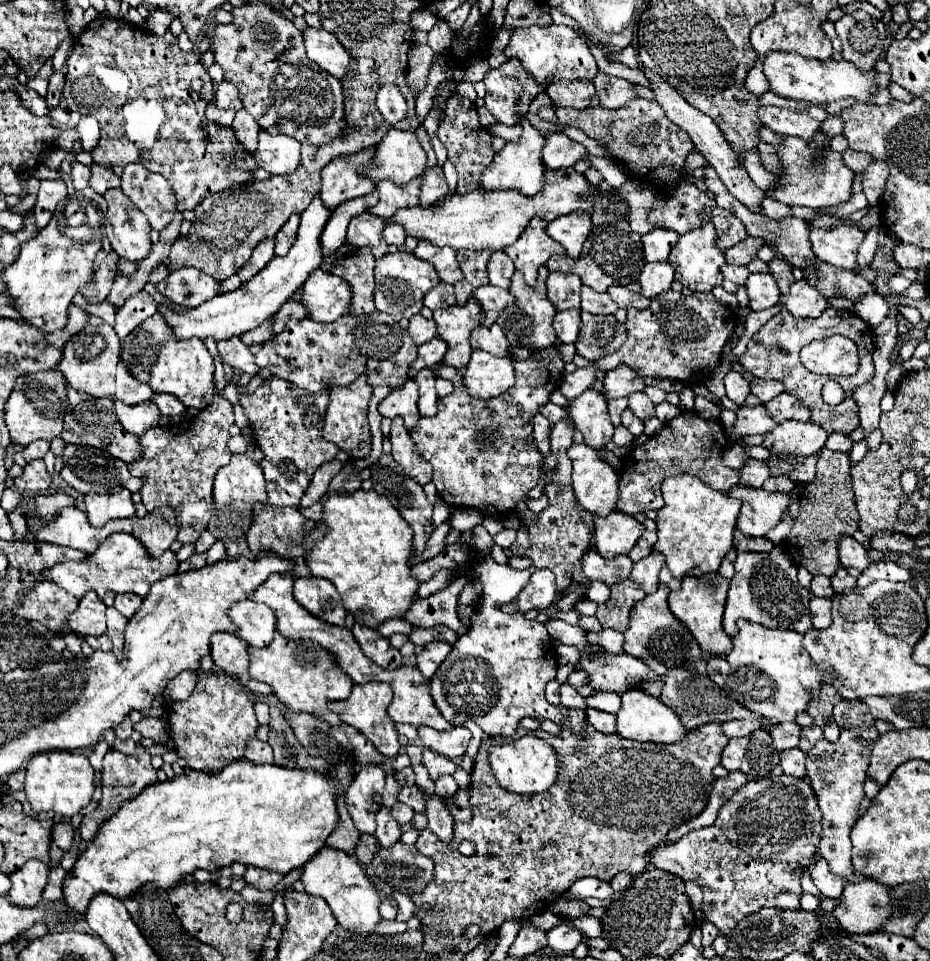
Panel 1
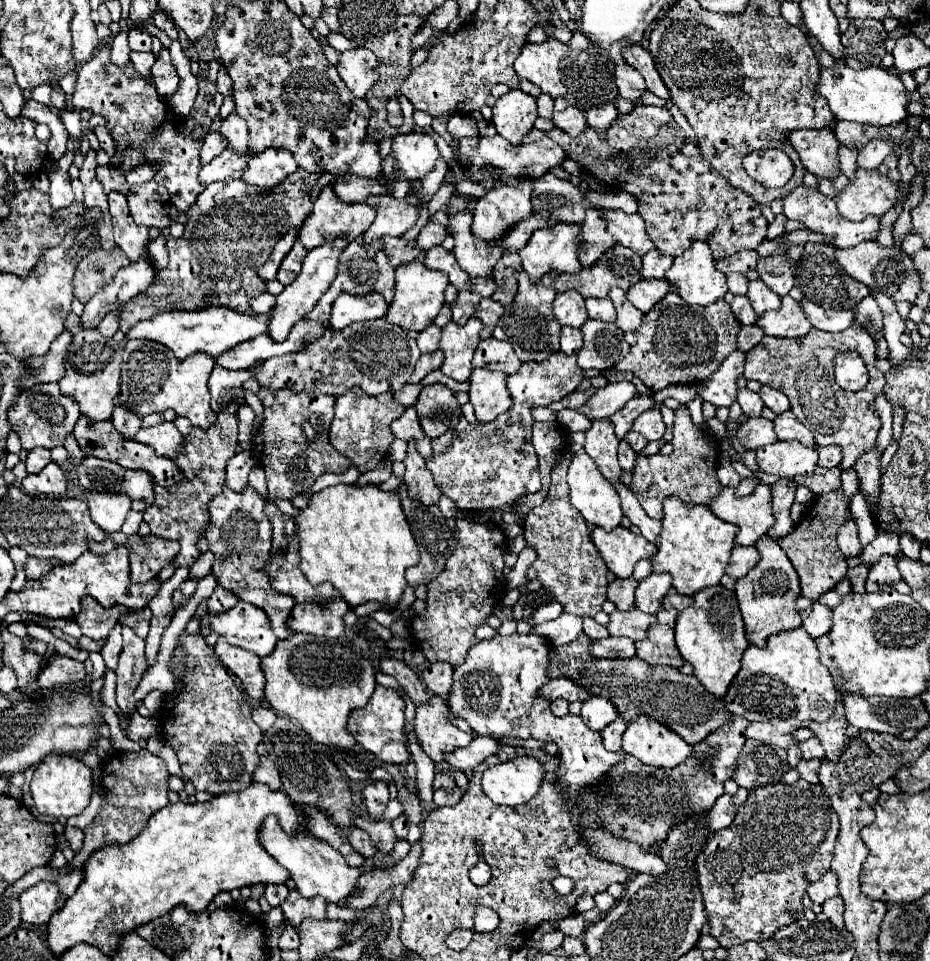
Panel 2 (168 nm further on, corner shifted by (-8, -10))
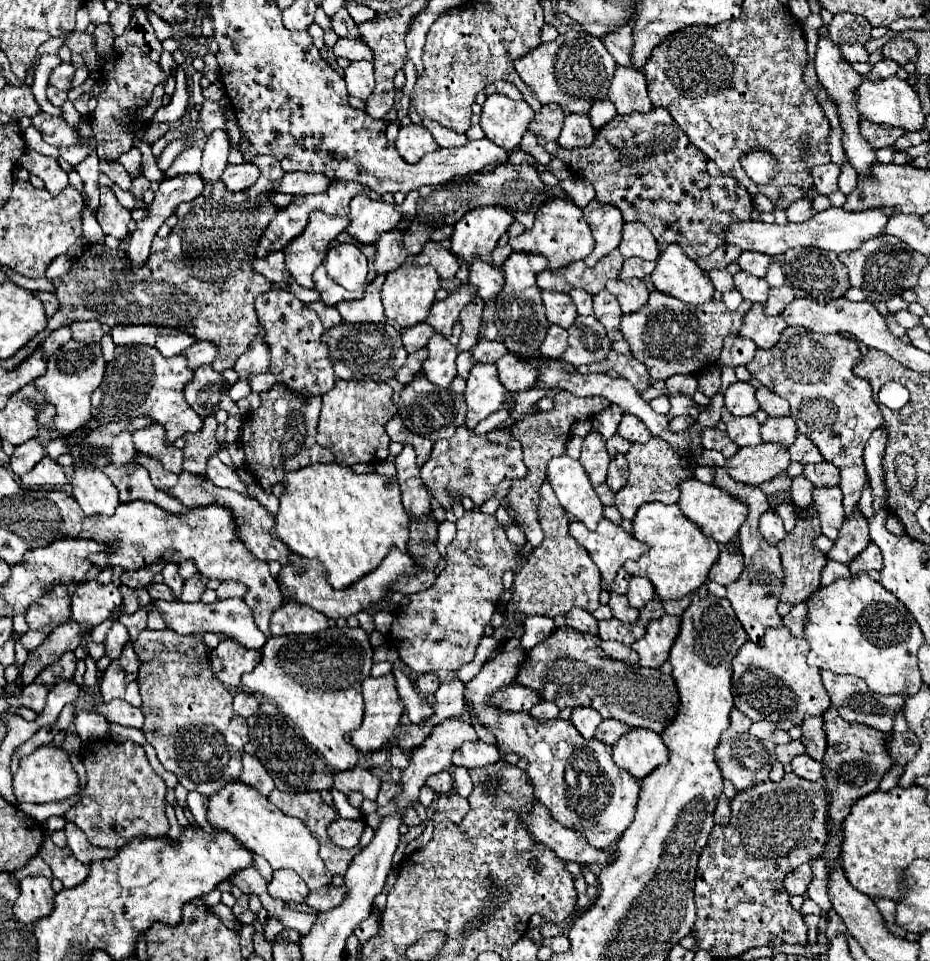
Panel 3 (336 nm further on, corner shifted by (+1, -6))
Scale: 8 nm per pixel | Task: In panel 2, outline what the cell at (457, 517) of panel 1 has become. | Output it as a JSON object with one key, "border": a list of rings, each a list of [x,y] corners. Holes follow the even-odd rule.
{"border":[[[401,482],[397,486],[397,494],[401,498],[401,506],[403,506],[407,522],[411,526],[411,532],[413,532],[413,536],[417,536],[415,542],[417,542],[419,552],[421,552],[421,562],[417,566],[409,568],[405,576],[407,576],[407,582],[411,586],[419,586],[421,582],[431,582],[437,574],[443,572],[443,566],[445,566],[447,558],[451,556],[451,552],[455,548],[455,542],[457,542],[457,538],[455,538],[455,520],[453,518],[445,518],[441,514],[439,506],[425,506],[419,500],[411,500],[409,494],[407,494],[405,482]]]}

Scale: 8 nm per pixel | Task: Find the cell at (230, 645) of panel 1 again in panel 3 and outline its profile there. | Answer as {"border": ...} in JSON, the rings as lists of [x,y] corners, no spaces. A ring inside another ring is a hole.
{"border":[[[232,640],[220,642],[210,652],[212,670],[226,686],[238,686],[242,674],[252,672],[252,668],[256,668],[258,662],[260,662],[260,650],[240,648],[238,644],[232,644]]]}

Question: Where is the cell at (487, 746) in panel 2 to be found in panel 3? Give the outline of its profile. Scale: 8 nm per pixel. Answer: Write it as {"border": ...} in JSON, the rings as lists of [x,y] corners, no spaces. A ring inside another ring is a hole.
{"border":[[[480,740],[478,742],[466,742],[452,756],[454,766],[464,766],[464,768],[490,766],[490,764],[496,764],[498,760],[500,760],[498,748],[490,746],[490,744],[484,744]]]}

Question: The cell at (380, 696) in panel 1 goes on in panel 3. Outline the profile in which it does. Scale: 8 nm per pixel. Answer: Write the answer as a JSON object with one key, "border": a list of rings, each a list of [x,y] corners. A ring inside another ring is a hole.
{"border":[[[392,672],[386,676],[380,676],[380,678],[368,676],[362,684],[362,696],[364,696],[364,704],[366,704],[366,714],[364,714],[362,726],[350,734],[350,742],[360,752],[370,754],[374,750],[380,750],[394,736],[394,730],[396,730],[400,716],[404,712],[404,702],[400,700],[400,696],[396,692],[396,678]]]}

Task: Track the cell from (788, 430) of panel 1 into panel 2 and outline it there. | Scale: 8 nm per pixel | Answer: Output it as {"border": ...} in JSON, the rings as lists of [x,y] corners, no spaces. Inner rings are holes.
{"border":[[[777,440],[757,450],[757,464],[763,472],[779,478],[793,478],[797,474],[811,476],[817,466],[817,446]]]}

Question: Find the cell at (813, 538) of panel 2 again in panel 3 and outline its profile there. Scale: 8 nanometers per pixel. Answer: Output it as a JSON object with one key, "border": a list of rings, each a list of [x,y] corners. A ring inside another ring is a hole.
{"border":[[[812,512],[812,518],[808,518],[808,520],[798,518],[794,532],[788,534],[782,542],[778,542],[778,552],[782,556],[782,570],[784,570],[780,602],[792,604],[792,606],[800,604],[800,602],[806,602],[806,598],[816,588],[820,588],[820,572],[822,572],[822,568],[826,564],[826,556],[812,546],[812,540],[816,536],[820,536],[820,534],[822,534],[820,532],[820,522],[816,520],[816,512]]]}

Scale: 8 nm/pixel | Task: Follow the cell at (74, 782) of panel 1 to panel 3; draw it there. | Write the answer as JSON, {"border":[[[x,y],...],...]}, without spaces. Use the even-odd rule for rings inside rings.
{"border":[[[58,746],[36,748],[32,754],[20,760],[20,768],[14,774],[14,796],[18,798],[18,802],[32,802],[32,804],[56,802],[74,796],[76,790],[78,790],[78,774],[70,764],[68,752],[64,752]]]}

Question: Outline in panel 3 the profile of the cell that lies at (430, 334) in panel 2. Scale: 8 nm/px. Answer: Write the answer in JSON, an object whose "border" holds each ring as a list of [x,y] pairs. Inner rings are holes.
{"border":[[[422,322],[422,324],[410,326],[410,328],[402,328],[400,336],[402,336],[402,344],[404,344],[406,352],[412,354],[428,344],[428,338],[434,336],[434,330],[426,322]]]}

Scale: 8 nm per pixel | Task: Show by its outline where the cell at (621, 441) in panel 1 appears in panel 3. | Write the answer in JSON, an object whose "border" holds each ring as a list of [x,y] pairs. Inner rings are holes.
{"border":[[[622,454],[612,456],[610,460],[610,468],[608,468],[608,488],[612,488],[612,492],[616,494],[624,484],[626,484],[626,476],[628,476],[628,466],[626,466],[626,458]]]}

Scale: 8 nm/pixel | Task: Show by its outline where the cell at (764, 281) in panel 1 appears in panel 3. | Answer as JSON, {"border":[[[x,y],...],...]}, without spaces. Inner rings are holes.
{"border":[[[738,272],[734,274],[734,284],[736,284],[736,290],[744,296],[744,300],[750,300],[750,302],[766,302],[768,298],[768,282],[764,278],[756,278],[756,276],[748,276],[746,272]]]}

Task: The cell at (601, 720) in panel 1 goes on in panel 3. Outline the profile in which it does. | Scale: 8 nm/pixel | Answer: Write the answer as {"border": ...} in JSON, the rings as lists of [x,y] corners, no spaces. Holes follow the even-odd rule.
{"border":[[[602,720],[600,726],[596,728],[594,738],[604,744],[614,744],[616,740],[620,740],[620,736],[624,736],[628,732],[630,732],[630,726],[620,720]]]}

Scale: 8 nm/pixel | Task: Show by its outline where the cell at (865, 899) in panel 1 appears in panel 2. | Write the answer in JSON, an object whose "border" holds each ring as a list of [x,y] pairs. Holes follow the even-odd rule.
{"border":[[[835,896],[835,898],[825,900],[823,912],[827,914],[827,918],[829,918],[837,928],[843,928],[843,930],[845,930],[845,922],[843,922],[843,912],[845,912],[845,908],[843,908],[843,906],[845,906],[845,904],[843,904],[843,898],[841,898],[841,896]]]}

